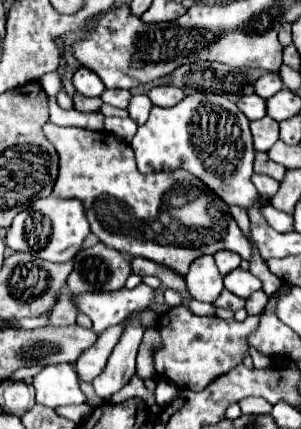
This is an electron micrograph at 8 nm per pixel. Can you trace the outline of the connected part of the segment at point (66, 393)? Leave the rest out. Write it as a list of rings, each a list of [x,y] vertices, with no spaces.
[[[67,363],[43,367],[43,371],[35,375],[33,385],[37,391],[37,403],[47,405],[51,409],[61,405],[85,403],[85,395],[79,387],[77,373]]]

